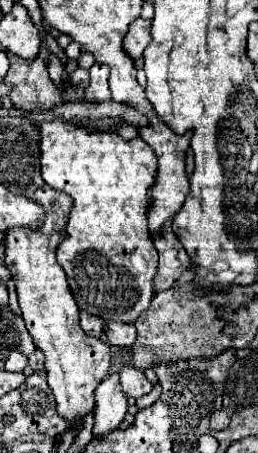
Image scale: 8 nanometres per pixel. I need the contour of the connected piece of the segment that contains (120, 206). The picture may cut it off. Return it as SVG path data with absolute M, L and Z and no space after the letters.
M51 120L51 122L35 122L37 124L37 130L41 134L41 142L39 142L39 148L41 148L41 176L43 180L51 186L51 188L57 188L57 190L63 190L63 192L69 192L71 198L73 198L73 208L69 212L69 222L67 222L67 236L61 240L61 244L57 246L57 262L63 266L65 274L67 274L67 282L69 282L69 288L75 296L75 302L81 310L89 312L89 314L95 314L103 320L117 320L117 322L135 322L139 318L139 314L143 310L147 310L151 298L153 298L153 274L157 272L157 250L151 239L149 238L148 224L145 220L145 212L147 212L147 190L149 186L153 184L155 180L155 170L157 170L157 156L155 152L151 150L149 144L145 144L141 138L135 138L135 140L129 140L125 142L117 132L109 134L109 132L91 132L91 130L83 130L83 128L77 128L77 126L69 126L61 120Z

